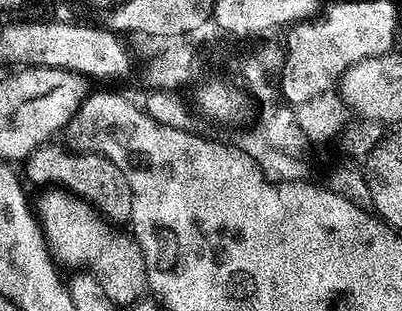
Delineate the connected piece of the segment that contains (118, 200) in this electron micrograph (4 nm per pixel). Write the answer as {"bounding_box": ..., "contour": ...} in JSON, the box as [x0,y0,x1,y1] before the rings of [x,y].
{"bounding_box":[26,144,133,224],"contour":[[[48,144],[38,148],[26,161],[28,178],[40,186],[55,185],[86,199],[108,221],[115,224],[125,224],[131,219],[133,198],[128,177],[121,168],[100,154],[90,152],[70,152],[64,147],[53,148]]]}

